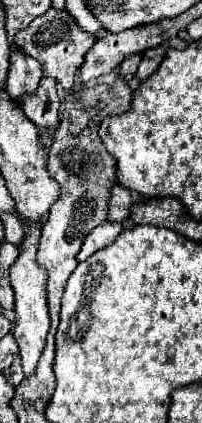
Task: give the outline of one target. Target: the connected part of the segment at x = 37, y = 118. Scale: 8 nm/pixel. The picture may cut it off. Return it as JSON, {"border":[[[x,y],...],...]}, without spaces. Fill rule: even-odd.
{"border":[[[42,78],[40,88],[32,96],[24,96],[22,110],[38,128],[56,128],[58,126],[58,94],[56,80]]]}

